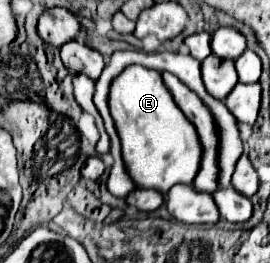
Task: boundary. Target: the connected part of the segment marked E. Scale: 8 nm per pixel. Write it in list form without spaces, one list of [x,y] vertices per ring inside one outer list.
[[[138,64],[128,66],[112,82],[108,106],[122,142],[126,172],[138,188],[154,188],[166,194],[174,184],[192,184],[200,166],[202,146],[196,128],[166,90],[160,72]]]

